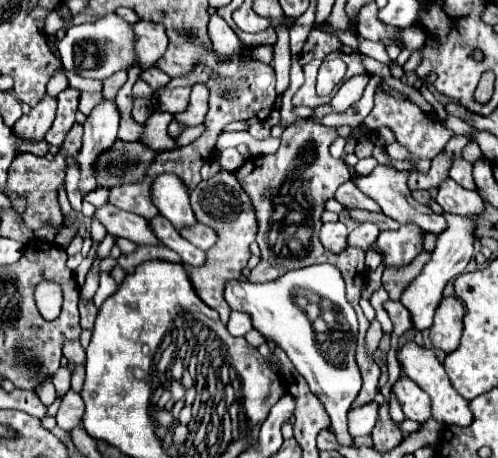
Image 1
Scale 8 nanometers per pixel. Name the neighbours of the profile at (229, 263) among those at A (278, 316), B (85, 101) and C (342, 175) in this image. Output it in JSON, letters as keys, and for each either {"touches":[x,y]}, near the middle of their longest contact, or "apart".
{"A":{"touches":[223,293]},"B":"apart","C":{"touches":[251,202]}}

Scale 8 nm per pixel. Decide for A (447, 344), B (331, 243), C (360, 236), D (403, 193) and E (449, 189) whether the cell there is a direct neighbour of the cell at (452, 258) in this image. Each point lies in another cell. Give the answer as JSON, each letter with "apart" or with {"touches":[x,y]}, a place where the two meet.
{"A":{"touches":[434,313]},"B":"apart","C":"apart","D":{"touches":[446,225]},"E":{"touches":[463,214]}}

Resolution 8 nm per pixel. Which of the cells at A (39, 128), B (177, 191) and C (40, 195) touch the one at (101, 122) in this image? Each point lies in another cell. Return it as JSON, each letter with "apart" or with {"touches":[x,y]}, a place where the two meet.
{"A":"apart","B":"apart","C":{"touches":[82,141]}}

